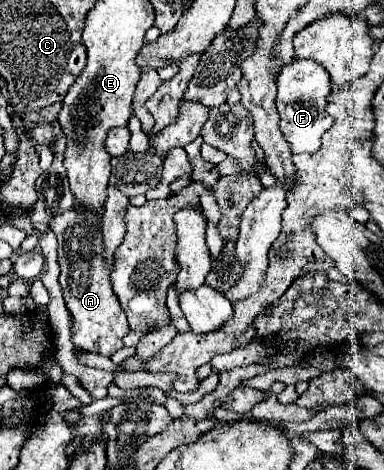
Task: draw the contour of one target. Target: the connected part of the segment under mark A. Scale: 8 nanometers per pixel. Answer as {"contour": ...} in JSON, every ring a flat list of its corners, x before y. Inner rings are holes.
{"contour":[[70,208,64,214,60,214,58,218,50,220,50,230,56,234,56,240,58,240,58,264,62,268,60,286,64,292,66,308,70,310,70,316,72,316,74,350,98,352,102,356,112,356,116,350,122,348,122,338,130,332,130,328,126,322,126,314,124,314,120,302,116,300,116,294,112,292,110,268,108,268,108,264,104,264,104,258,100,256,100,248,102,248,100,224,102,224,102,216,96,216,94,212,78,212,78,210]]}

